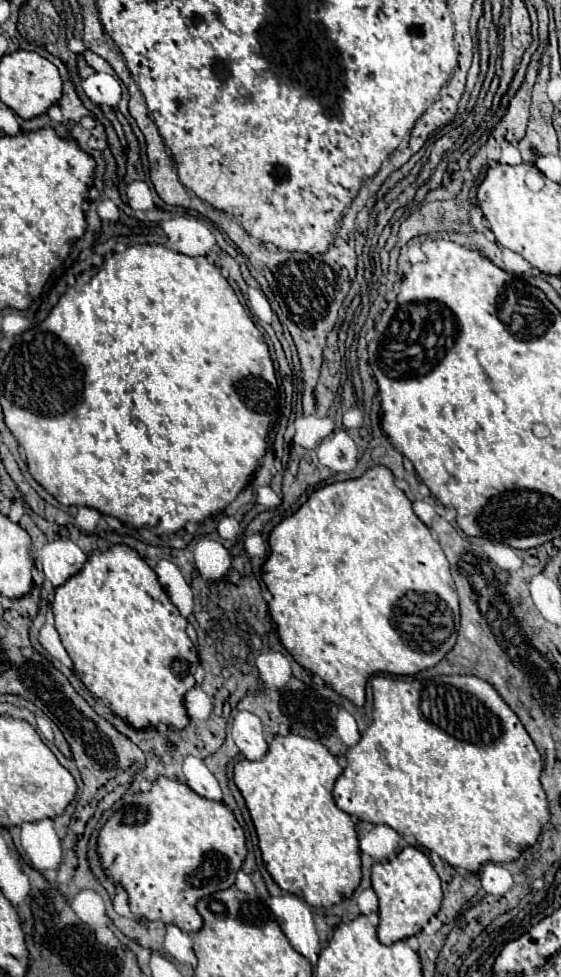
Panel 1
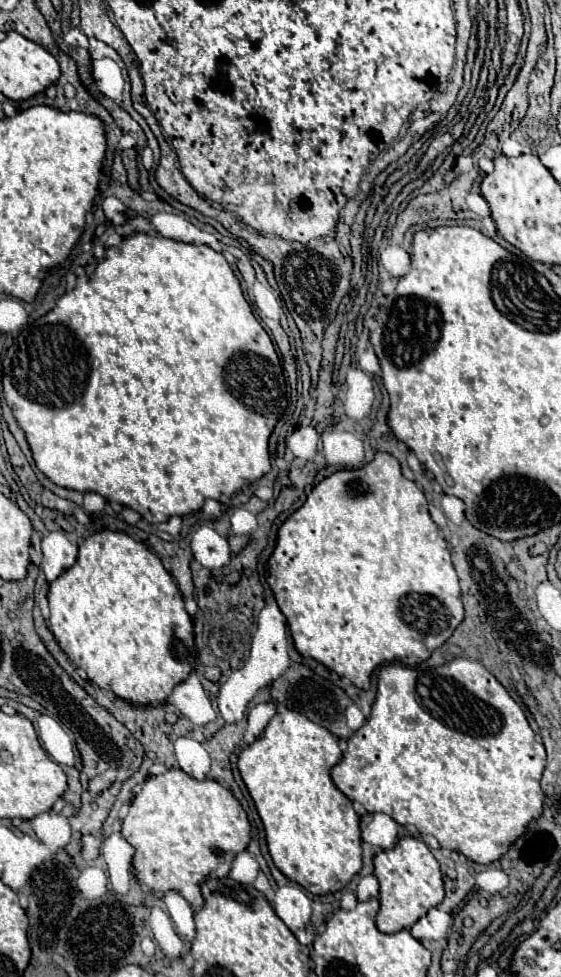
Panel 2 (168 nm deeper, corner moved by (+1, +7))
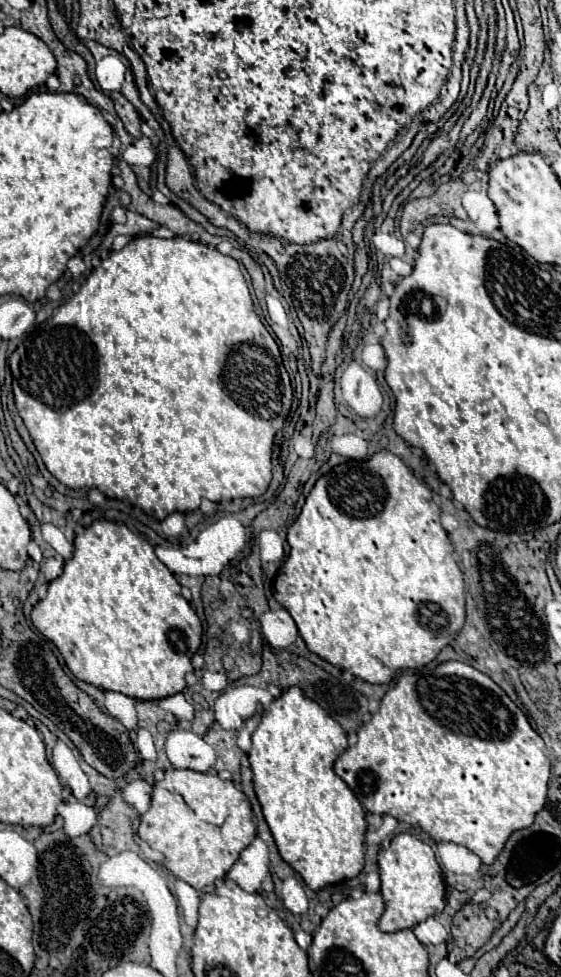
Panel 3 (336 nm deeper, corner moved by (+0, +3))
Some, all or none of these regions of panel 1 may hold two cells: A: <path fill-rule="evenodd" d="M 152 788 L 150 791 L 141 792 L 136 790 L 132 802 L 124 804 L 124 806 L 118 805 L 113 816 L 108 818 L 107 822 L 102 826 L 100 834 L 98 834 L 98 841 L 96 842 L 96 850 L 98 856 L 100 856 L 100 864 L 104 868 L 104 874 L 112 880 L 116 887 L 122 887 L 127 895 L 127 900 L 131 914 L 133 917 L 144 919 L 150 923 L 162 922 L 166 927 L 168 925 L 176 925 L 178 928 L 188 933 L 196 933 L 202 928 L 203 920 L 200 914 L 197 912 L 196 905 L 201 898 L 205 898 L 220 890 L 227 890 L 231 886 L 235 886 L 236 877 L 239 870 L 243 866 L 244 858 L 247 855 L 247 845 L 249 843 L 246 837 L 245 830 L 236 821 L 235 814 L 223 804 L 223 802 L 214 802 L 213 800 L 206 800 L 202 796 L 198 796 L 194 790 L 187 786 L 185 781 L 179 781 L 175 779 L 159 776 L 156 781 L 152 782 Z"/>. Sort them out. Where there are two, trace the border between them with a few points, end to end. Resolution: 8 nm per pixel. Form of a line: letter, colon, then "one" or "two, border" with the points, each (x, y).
A: one

